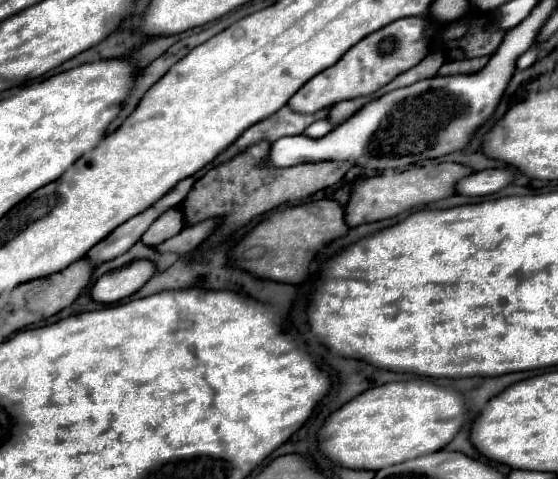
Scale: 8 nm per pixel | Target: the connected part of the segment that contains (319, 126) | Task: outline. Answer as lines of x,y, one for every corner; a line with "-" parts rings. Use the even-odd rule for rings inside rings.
319,119
319,121
315,121
313,125
309,125
309,127
303,131
303,135
305,135
305,137
311,137
311,139
321,139
321,137
325,137
327,133
331,133
335,127
337,127
337,125
331,123
329,119

